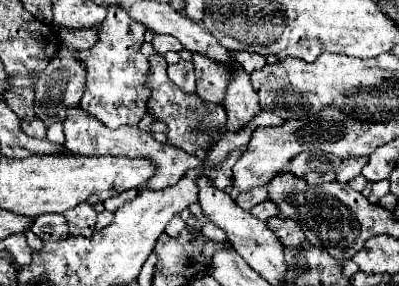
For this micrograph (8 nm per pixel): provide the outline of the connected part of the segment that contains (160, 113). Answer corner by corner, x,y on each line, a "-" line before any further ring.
150,55
148,63
150,67
146,71
146,85
152,93
148,99
148,113
154,117
154,121
166,125
164,135
168,137
168,143
192,155
198,149
212,149
222,139
222,135
226,135
226,109
220,103
206,103
196,93
188,95
176,87
166,73
168,63
162,55

